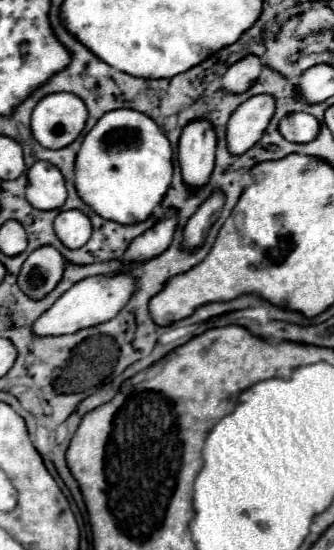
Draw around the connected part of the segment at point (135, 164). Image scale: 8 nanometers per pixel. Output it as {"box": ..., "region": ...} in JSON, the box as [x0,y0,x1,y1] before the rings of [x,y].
{"box":[76,109,172,225],"region":[[[116,109],[106,113],[84,137],[76,157],[76,191],[104,219],[130,225],[148,219],[160,205],[172,181],[172,147],[162,129],[144,113],[134,109]]]}

